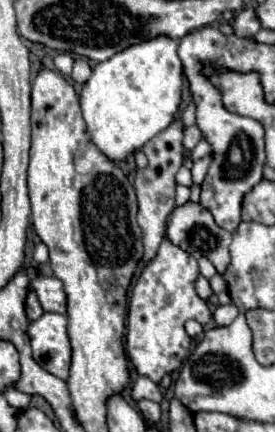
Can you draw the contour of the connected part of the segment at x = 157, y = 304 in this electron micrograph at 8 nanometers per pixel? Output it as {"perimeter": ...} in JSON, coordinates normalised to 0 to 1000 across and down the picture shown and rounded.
{"perimeter":[[[593,556],[571,593],[520,620],[498,646],[462,722],[462,824],[498,866],[585,884],[600,866],[636,861],[695,810],[695,778],[673,769],[680,741],[767,741],[767,718],[709,676],[724,644],[716,602],[651,569]]]}

